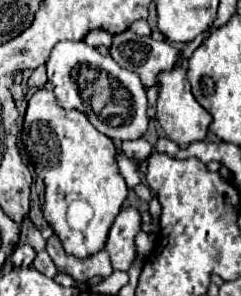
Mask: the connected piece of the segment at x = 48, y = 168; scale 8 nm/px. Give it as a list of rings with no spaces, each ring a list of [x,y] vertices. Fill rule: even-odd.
[[[38,89],[32,99],[28,101],[26,109],[26,119],[24,119],[24,129],[28,133],[28,149],[32,151],[32,157],[36,161],[36,173],[44,179],[44,219],[50,223],[54,233],[60,237],[64,251],[74,257],[84,257],[92,255],[92,251],[104,249],[110,225],[114,223],[116,215],[120,213],[126,197],[128,197],[128,187],[124,183],[124,177],[120,175],[118,169],[118,159],[116,159],[116,145],[112,139],[106,135],[98,133],[96,127],[88,121],[88,117],[76,109],[64,109],[58,105],[58,99],[50,89]],[[70,203],[88,203],[86,211],[76,213],[76,223],[70,223],[68,219],[68,207]]]

